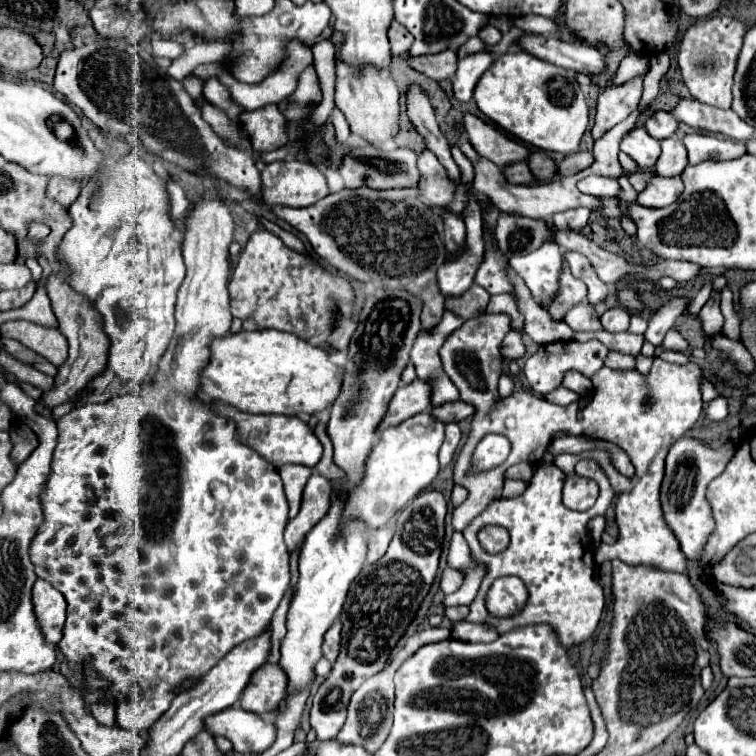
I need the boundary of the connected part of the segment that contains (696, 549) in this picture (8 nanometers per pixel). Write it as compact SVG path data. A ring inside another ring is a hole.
M684 436L672 444L672 448L666 456L666 476L664 476L662 488L660 488L664 522L674 532L676 540L680 542L682 552L690 560L700 558L700 552L702 552L710 532L714 530L710 504L706 500L706 488L718 474L722 474L722 470L726 468L726 464L732 460L734 454L736 454L734 444L726 444L718 450L714 450L700 438Z

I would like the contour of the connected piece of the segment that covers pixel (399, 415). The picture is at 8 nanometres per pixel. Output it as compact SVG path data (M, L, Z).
M414 380L406 386L400 386L394 394L394 398L390 400L386 418L382 418L382 426L378 426L378 434L382 434L382 430L396 426L420 412L428 412L430 410L430 388L428 384L424 384L422 380Z

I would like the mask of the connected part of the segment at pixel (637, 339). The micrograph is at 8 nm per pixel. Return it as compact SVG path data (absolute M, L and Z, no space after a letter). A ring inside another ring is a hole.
M600 330L600 332L574 332L574 340L584 342L584 340L590 339L600 340L608 350L616 350L616 352L630 354L630 356L638 356L640 350L642 350L642 342L644 342L644 336L630 334L630 332L620 332L620 334L610 334L606 330Z

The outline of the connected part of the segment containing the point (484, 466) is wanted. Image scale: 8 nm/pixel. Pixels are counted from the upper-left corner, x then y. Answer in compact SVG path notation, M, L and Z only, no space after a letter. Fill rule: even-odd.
M486 434L486 438L480 440L480 444L476 446L476 450L472 454L470 470L472 472L492 470L503 463L510 450L511 444L502 434Z

